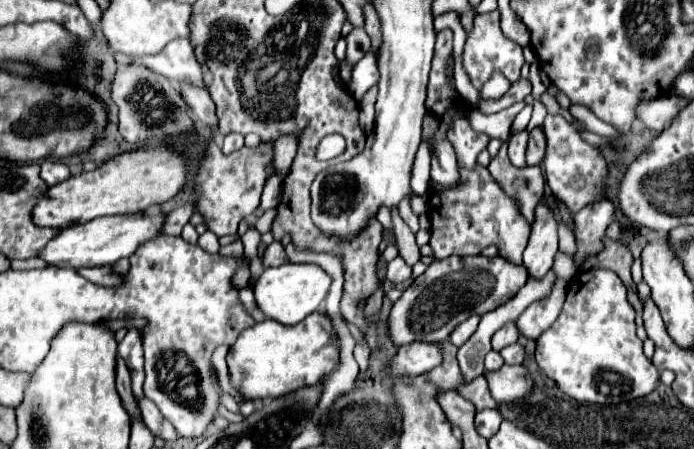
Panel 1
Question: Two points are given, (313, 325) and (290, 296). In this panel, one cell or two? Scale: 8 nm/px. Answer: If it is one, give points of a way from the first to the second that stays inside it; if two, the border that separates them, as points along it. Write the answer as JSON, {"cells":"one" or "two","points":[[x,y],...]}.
{"cells":"two","points":[[265,318],[276,320],[277,323],[285,324],[286,326],[293,326],[294,324],[299,324],[304,318],[307,318],[314,312],[321,310]]}

